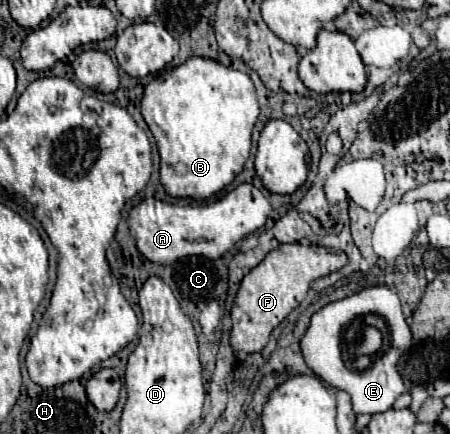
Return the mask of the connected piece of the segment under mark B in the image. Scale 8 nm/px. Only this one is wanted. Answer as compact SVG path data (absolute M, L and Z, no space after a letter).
M188 58L176 68L164 68L146 86L142 116L156 140L160 154L160 184L176 198L208 198L226 188L244 168L250 154L250 136L258 120L258 100L252 78L210 58Z

